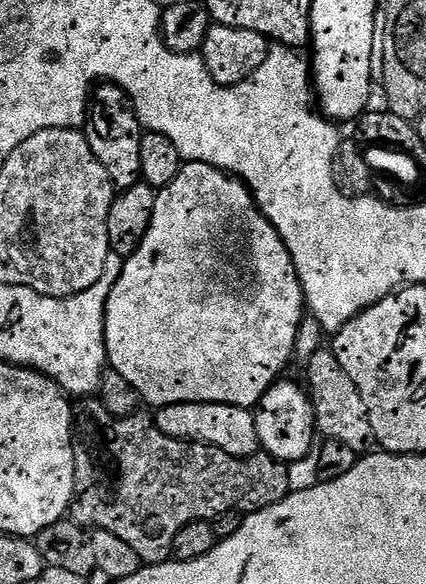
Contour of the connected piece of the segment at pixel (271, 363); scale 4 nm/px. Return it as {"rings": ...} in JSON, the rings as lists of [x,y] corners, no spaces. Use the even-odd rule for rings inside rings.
{"rings":[[[191,161],[182,164],[175,179],[157,193],[153,214],[147,231],[141,236],[136,251],[124,258],[121,273],[113,284],[111,295],[105,308],[105,355],[108,368],[114,369],[140,395],[142,402],[150,401],[153,407],[174,405],[175,403],[219,403],[252,410],[263,399],[263,395],[282,376],[281,373],[294,360],[297,352],[299,327],[307,316],[305,292],[301,290],[301,280],[295,263],[283,243],[283,239],[272,223],[261,214],[253,194],[244,181],[231,173],[211,167],[207,163]]]}

